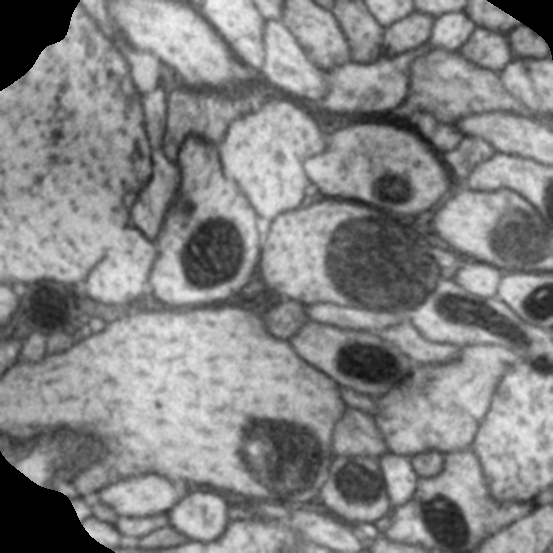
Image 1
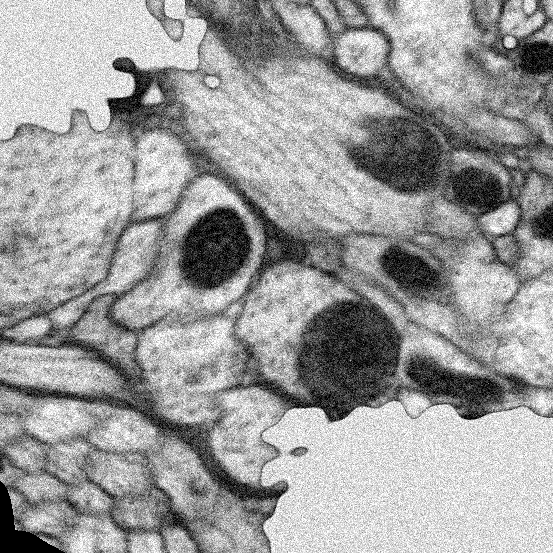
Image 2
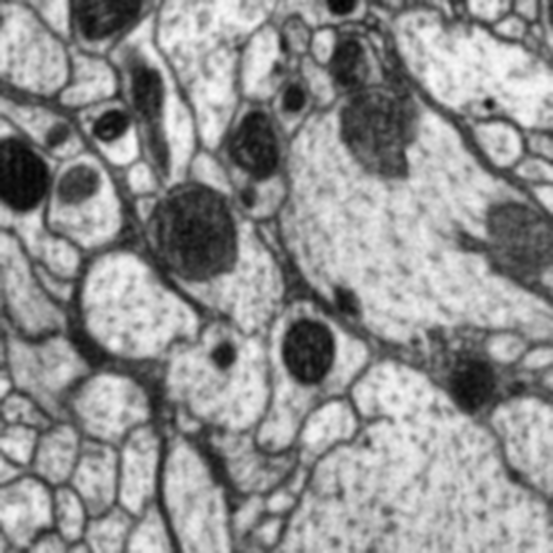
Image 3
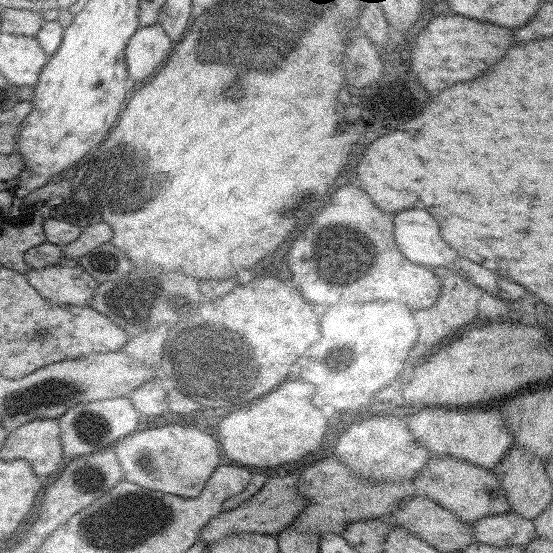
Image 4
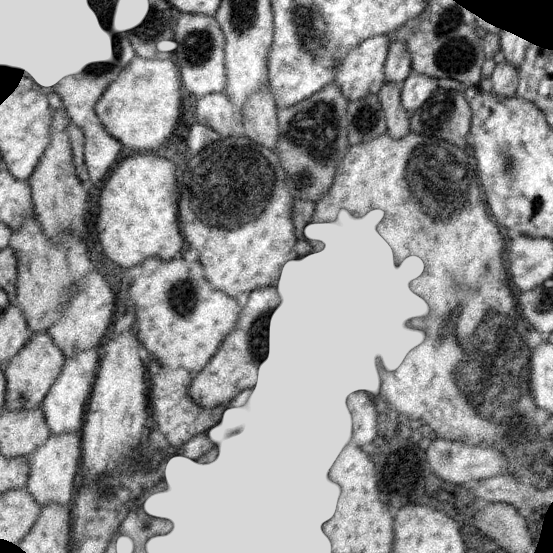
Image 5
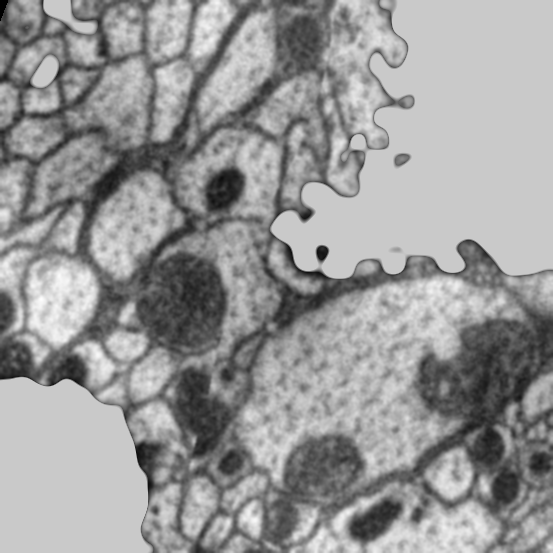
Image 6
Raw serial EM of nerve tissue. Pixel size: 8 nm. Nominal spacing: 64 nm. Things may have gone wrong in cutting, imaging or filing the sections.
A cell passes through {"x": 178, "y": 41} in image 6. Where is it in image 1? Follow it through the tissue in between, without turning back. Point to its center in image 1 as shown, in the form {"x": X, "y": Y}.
{"x": 315, "y": 28}

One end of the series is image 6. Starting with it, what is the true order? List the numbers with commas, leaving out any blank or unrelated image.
6, 5, 4, 3, 2, 1

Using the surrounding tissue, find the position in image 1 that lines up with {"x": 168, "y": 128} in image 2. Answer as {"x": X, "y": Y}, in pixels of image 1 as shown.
{"x": 102, "y": 310}

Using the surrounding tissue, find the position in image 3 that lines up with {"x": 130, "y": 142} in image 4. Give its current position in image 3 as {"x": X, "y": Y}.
{"x": 412, "y": 121}

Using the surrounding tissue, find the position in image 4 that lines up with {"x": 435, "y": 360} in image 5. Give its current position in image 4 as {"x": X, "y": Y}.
{"x": 262, "y": 98}

